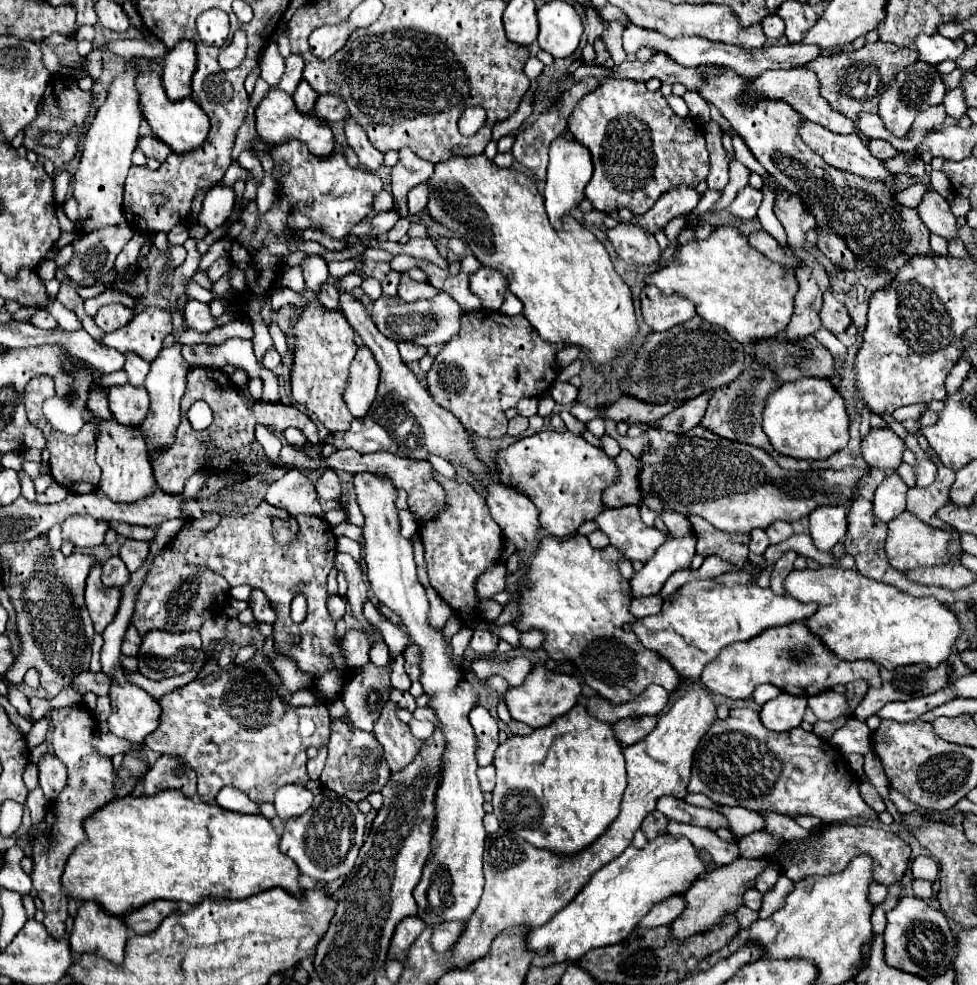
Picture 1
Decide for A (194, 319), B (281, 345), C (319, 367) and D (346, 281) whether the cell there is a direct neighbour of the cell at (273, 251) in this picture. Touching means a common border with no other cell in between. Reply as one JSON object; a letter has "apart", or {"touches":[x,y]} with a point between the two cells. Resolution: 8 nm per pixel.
{"A":{"touches":[233,311]},"B":{"touches":[280,330]},"C":{"touches":[292,325]},"D":"apart"}

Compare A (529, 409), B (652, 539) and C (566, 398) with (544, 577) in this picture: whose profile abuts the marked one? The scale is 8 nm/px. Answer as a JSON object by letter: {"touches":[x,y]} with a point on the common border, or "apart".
{"A":"apart","B":{"touches":[618,549]},"C":"apart"}

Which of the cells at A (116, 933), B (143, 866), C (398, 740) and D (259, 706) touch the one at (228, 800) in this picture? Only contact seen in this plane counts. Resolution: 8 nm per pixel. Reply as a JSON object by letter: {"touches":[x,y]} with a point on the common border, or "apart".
{"A":"apart","B":{"touches":[235,811]},"C":"apart","D":{"touches":[237,789]}}

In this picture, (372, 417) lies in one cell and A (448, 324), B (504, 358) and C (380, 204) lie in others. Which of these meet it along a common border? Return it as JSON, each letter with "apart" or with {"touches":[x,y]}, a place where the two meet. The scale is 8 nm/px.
{"A":{"touches":[379,329]},"B":{"touches":[445,408]},"C":"apart"}

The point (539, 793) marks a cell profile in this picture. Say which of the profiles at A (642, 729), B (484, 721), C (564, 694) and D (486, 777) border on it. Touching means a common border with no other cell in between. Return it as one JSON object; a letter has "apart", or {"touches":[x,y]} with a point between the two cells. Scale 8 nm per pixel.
{"A":{"touches":[615,736]},"B":{"touches":[494,753]},"C":{"touches":[557,716]},"D":{"touches":[496,777]}}

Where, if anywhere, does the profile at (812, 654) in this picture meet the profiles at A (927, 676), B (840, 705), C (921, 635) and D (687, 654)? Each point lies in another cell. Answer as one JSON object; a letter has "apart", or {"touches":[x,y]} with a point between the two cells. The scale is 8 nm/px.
{"A":{"touches":[880,680]},"B":{"touches":[819,692]},"C":{"touches":[836,653]},"D":{"touches":[749,639]}}

